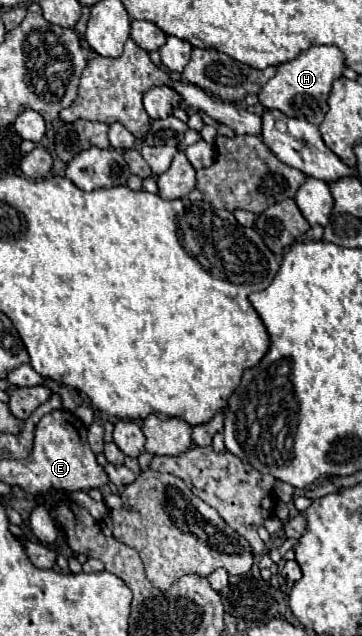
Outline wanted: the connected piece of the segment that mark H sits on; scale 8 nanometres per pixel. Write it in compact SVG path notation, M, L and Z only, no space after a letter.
M335 45L311 47L305 53L301 53L295 61L279 65L277 75L263 85L259 101L265 109L279 109L287 117L305 119L313 125L321 125L323 117L329 111L327 97L331 93L333 81L343 75L343 69L345 69L345 55L339 47Z

